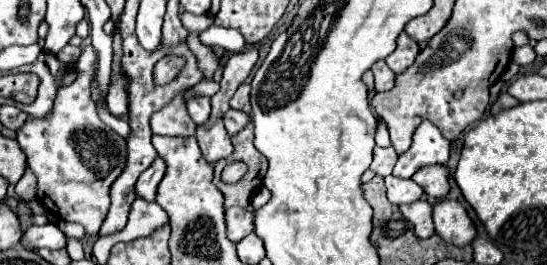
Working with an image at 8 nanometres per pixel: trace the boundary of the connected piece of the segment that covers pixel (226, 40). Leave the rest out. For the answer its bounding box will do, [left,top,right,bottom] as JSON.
[200,26,246,52]

